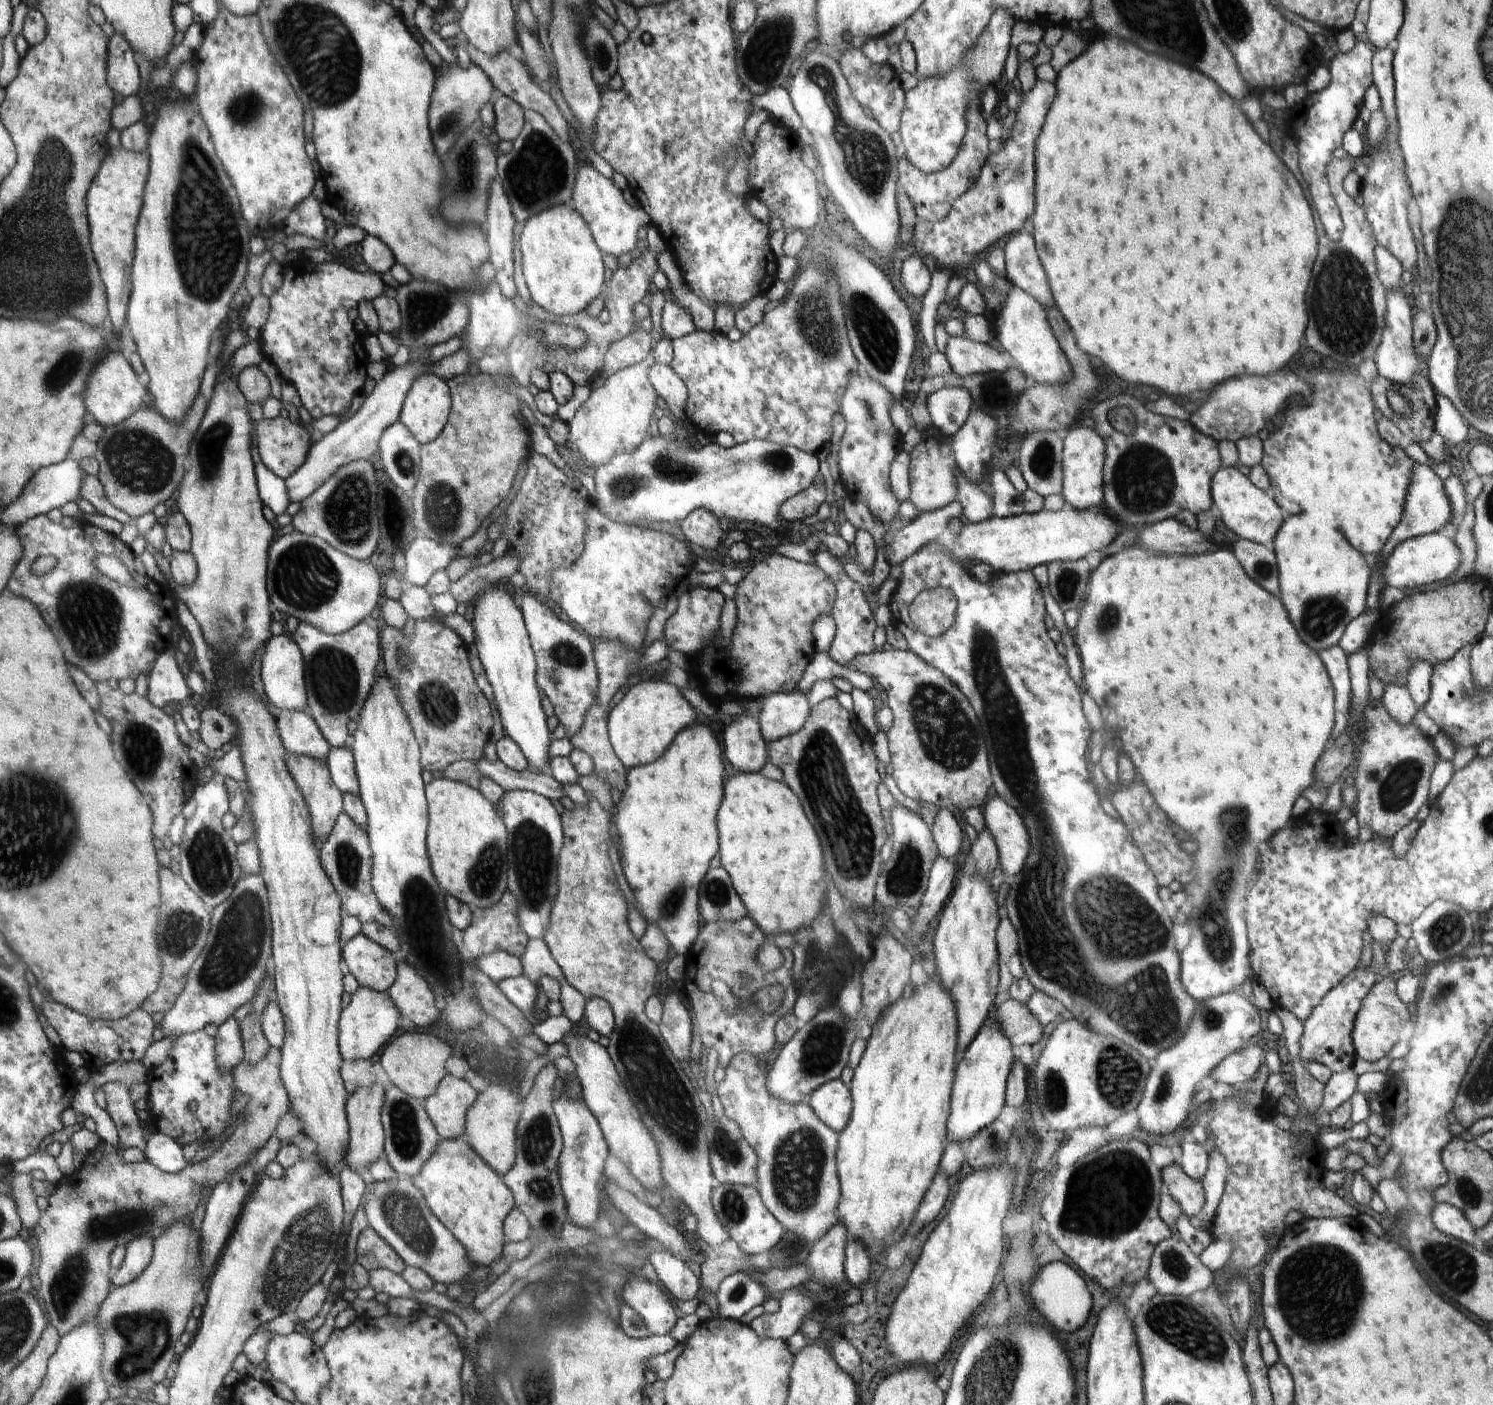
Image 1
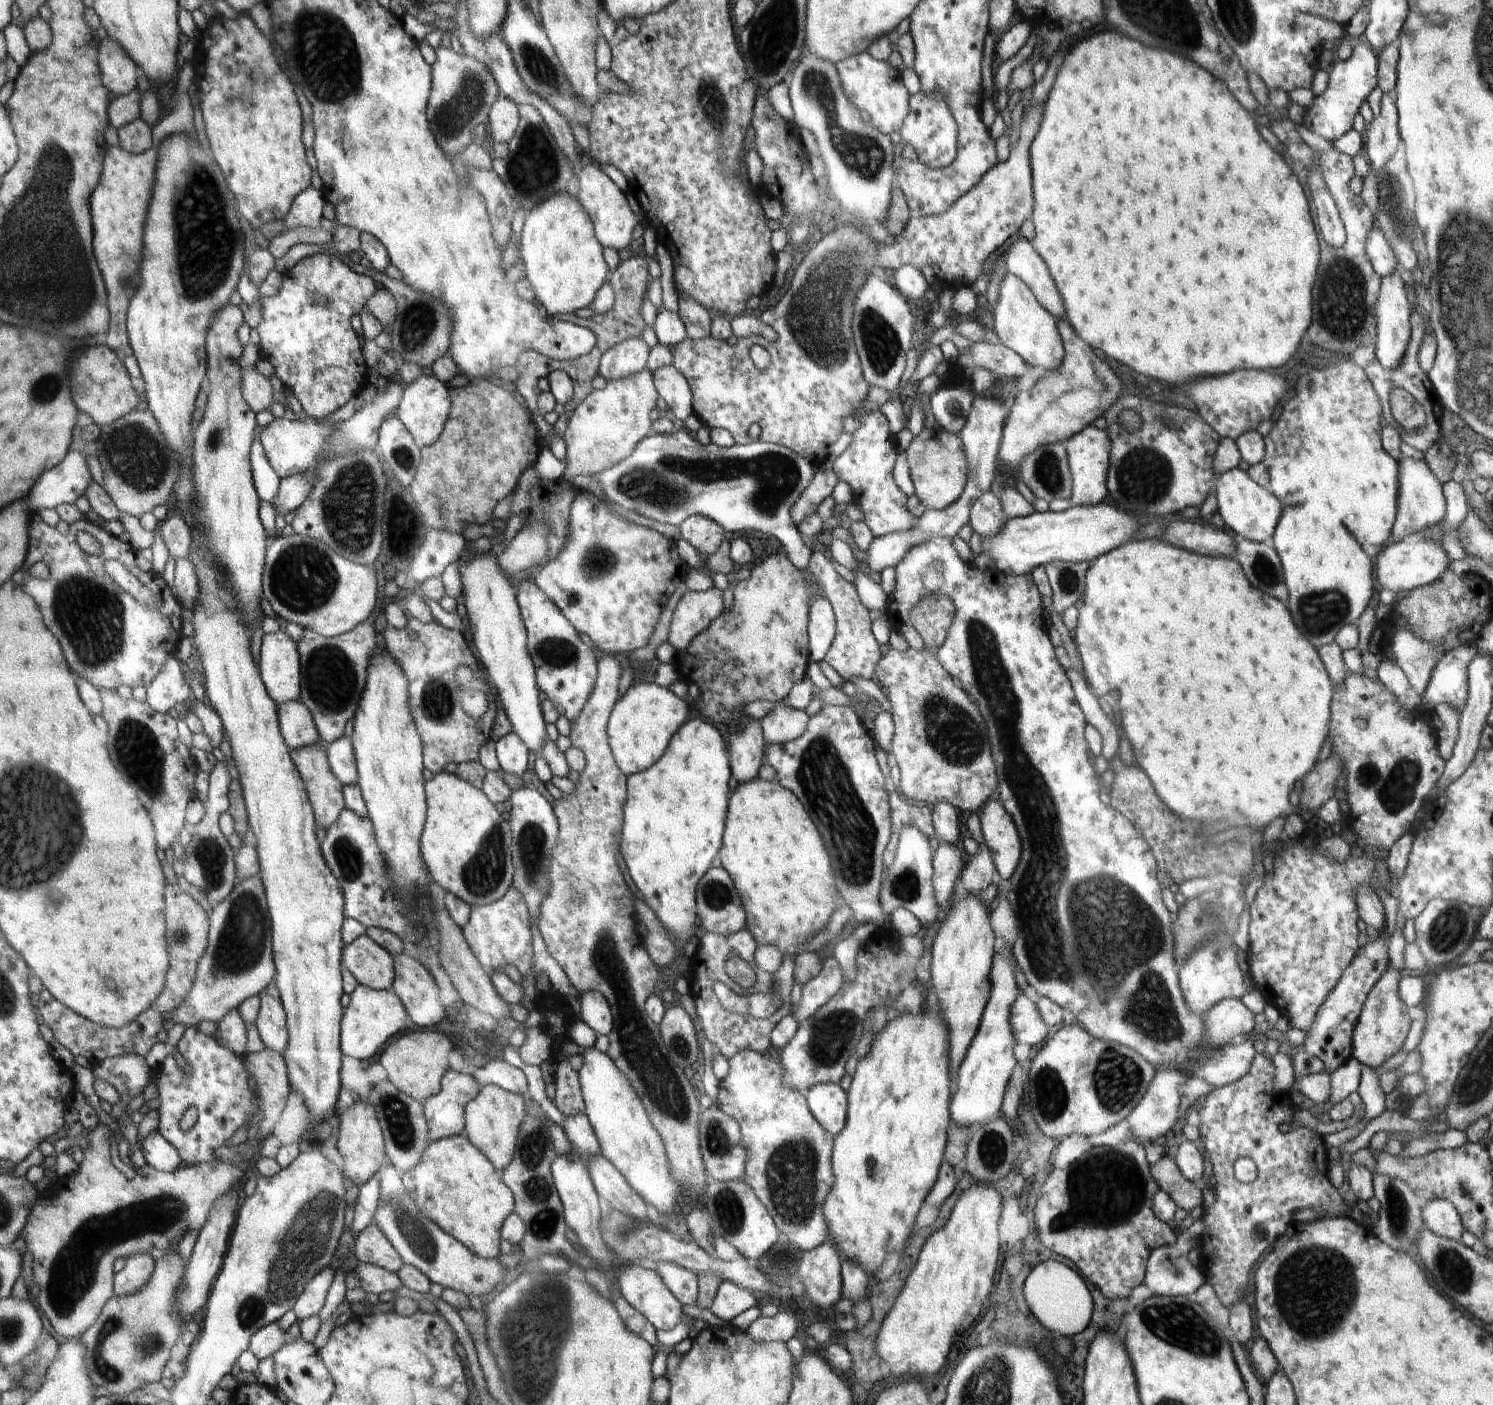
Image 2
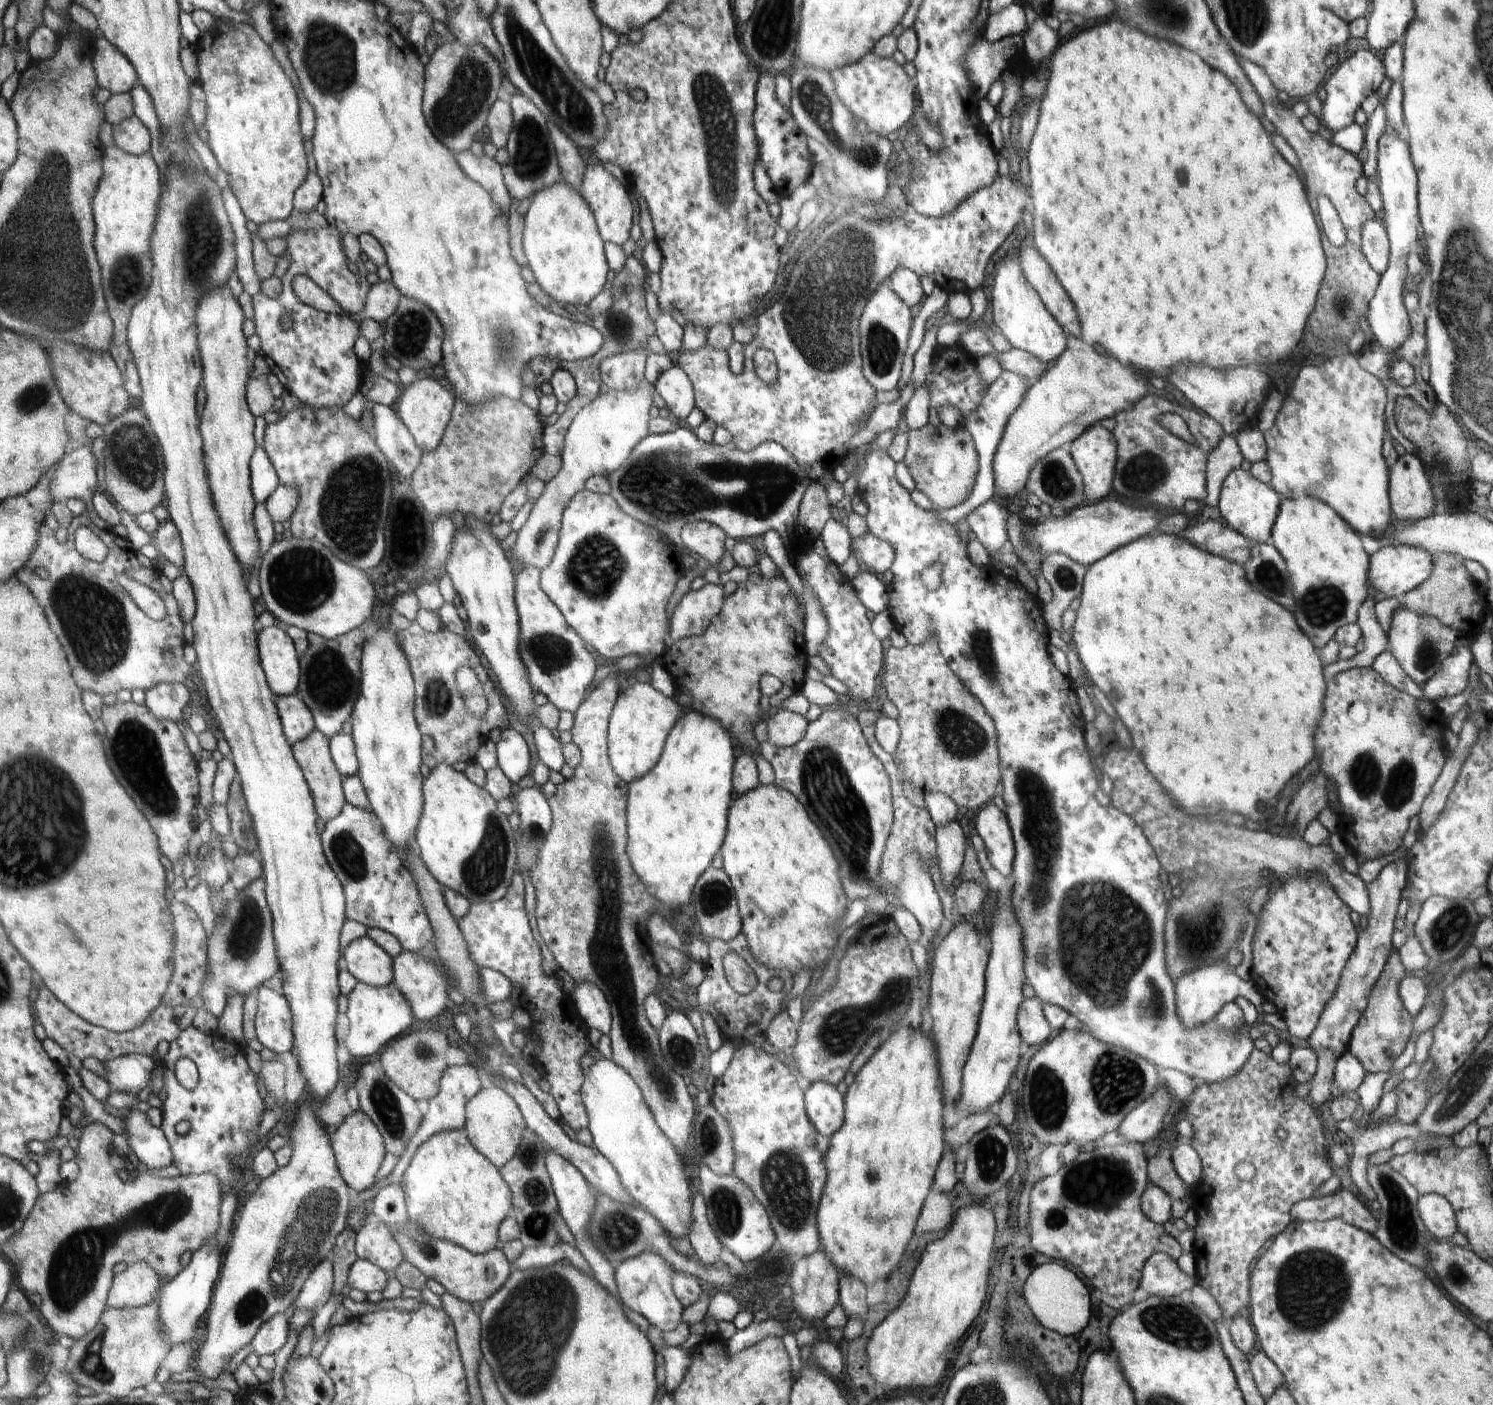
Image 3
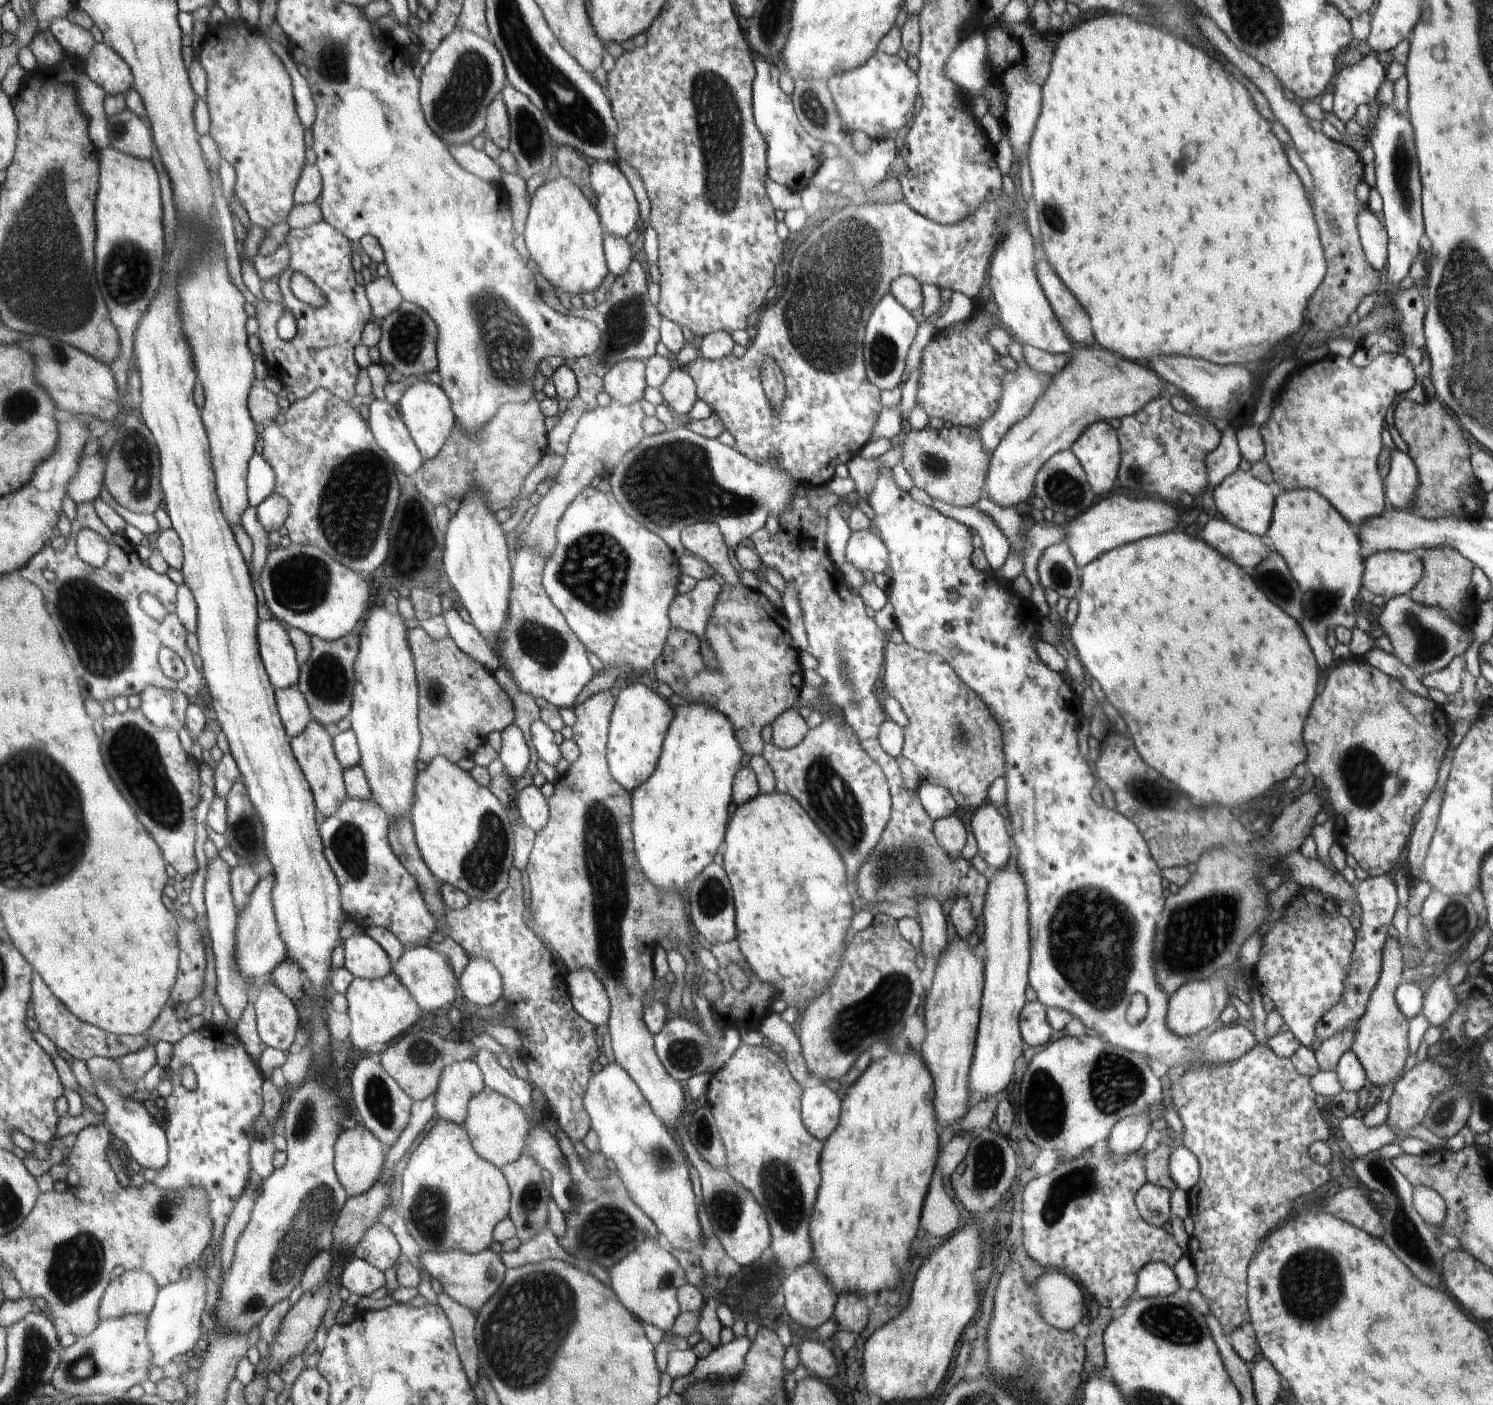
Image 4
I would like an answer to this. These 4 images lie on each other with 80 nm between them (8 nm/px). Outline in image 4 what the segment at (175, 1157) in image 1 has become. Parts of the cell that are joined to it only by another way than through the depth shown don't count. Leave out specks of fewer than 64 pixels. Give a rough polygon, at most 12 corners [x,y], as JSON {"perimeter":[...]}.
{"perimeter":[[120,1059],[88,1062],[105,1125],[128,1158],[160,1172],[168,1131],[142,1102]]}

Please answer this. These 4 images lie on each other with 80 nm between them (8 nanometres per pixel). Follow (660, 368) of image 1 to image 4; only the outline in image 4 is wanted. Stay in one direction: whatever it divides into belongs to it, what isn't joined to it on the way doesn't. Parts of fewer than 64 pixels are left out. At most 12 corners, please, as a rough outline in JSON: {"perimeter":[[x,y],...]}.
{"perimeter":[[677,365],[659,390],[664,404],[689,414],[698,399],[692,376]]}

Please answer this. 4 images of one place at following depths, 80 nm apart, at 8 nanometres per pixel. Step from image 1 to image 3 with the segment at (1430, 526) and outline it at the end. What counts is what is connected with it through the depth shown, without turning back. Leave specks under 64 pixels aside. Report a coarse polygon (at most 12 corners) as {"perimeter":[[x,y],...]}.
{"perimeter":[[1416,455],[1389,470],[1393,522],[1432,516],[1438,505]]}

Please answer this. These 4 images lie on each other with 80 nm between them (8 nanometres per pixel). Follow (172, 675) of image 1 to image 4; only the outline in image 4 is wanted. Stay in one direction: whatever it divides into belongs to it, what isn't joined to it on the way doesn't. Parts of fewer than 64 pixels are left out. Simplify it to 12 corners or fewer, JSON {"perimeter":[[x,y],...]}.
{"perimeter":[[150,686],[141,708],[154,726],[185,728],[182,690]]}

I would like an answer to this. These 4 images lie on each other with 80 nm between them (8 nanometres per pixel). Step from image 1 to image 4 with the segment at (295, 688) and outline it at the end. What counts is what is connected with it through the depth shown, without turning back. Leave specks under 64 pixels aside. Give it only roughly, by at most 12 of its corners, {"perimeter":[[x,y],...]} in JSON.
{"perimeter":[[274,620],[258,630],[261,660],[278,690],[300,681],[296,652]]}

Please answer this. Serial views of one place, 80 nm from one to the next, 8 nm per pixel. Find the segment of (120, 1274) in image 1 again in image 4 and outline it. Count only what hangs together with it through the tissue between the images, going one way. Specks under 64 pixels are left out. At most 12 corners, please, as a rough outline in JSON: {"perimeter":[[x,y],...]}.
{"perimeter":[[146,1270],[114,1277],[101,1320],[151,1316],[160,1286]]}

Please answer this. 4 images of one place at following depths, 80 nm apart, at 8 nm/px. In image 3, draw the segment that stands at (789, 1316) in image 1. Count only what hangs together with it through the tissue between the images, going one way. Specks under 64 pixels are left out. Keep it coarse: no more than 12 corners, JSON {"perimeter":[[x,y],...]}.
{"perimeter":[[775,1320],[752,1322],[725,1341],[735,1356],[763,1338],[787,1332]]}

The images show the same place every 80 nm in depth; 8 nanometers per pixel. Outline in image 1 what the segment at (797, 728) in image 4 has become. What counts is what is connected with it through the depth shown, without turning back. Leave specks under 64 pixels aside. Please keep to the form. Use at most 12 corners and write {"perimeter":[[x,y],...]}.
{"perimeter":[[807,695],[764,699],[757,721],[767,742],[798,733],[812,714]]}

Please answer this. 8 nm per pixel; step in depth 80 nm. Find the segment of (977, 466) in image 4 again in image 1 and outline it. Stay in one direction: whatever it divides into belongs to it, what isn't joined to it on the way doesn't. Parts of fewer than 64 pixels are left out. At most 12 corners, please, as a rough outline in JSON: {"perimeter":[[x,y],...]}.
{"perimeter":[[936,427],[909,452],[911,495],[921,512],[958,498],[958,462]]}

